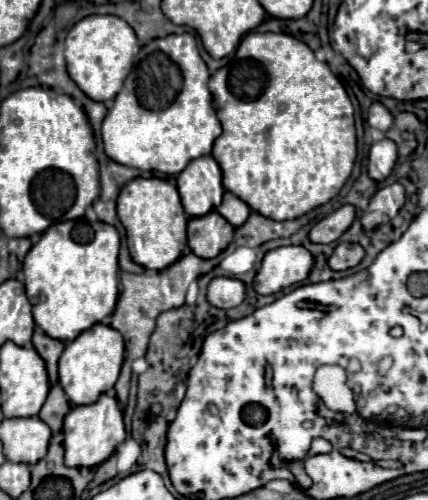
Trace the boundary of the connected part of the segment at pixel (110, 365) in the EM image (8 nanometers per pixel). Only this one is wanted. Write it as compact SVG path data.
M96 324L84 330L84 334L80 334L76 340L68 342L58 362L58 374L60 384L68 394L70 402L76 406L92 404L100 394L112 390L122 368L122 360L124 360L122 334L106 324Z

